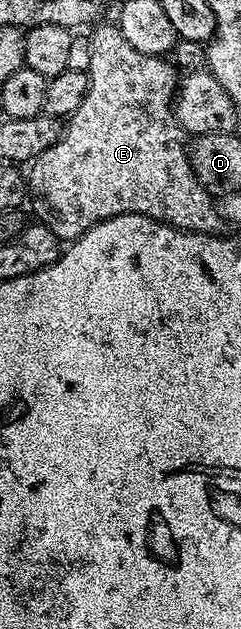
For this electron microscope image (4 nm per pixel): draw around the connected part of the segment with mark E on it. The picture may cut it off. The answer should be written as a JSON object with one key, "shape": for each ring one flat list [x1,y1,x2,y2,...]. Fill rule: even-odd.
{"shape":[[116,24,100,26,98,25,92,31,94,34,90,33,88,35,89,47,91,48,91,64,87,71,89,83,79,108,75,108,75,112,70,114,64,123,61,139,55,144,51,144,51,148,47,148,47,152,43,152,40,156,33,159,28,167,28,170,30,169,29,174,27,170,27,194,30,199,33,197,33,210,41,217,38,218,40,225,51,228,51,232,55,232,57,239,65,244,73,242,79,236,83,236,95,224,120,214,142,214,148,218,166,222,167,225,173,226,177,230,190,230,196,234,218,233,222,229,220,226,223,225,223,219,218,210,218,203,215,201,214,195,210,194,203,184,199,184,199,180,189,163,187,135,178,126,177,118,173,115,173,100,179,81,178,67,164,57,155,54,144,54,135,48,131,48,131,44,127,44,127,40,121,34,120,26]]}

